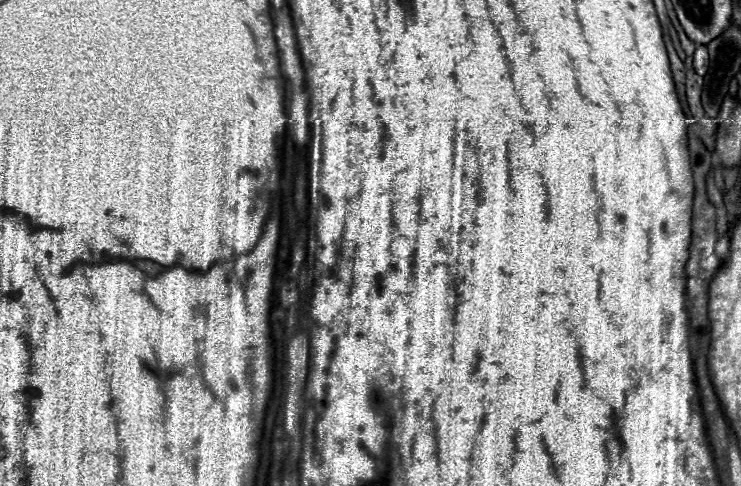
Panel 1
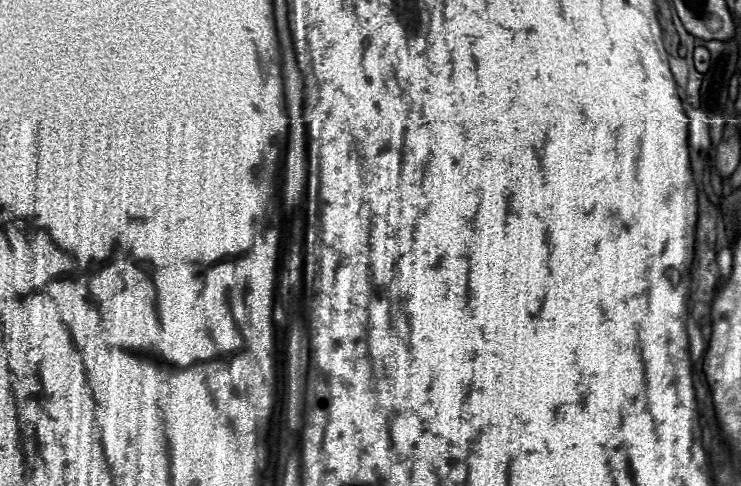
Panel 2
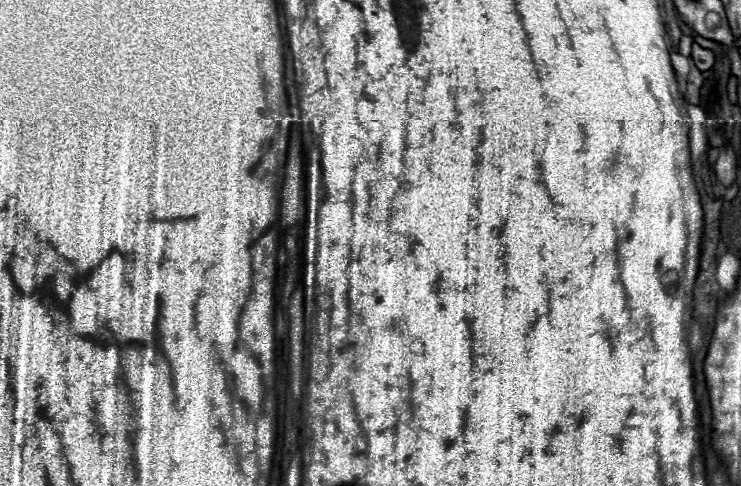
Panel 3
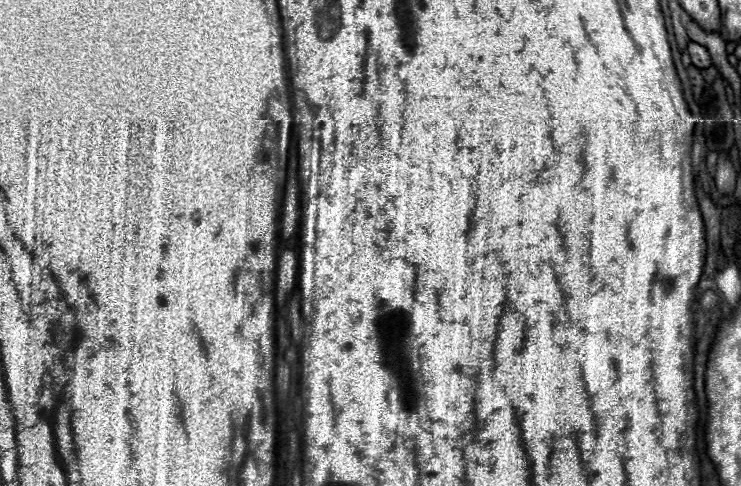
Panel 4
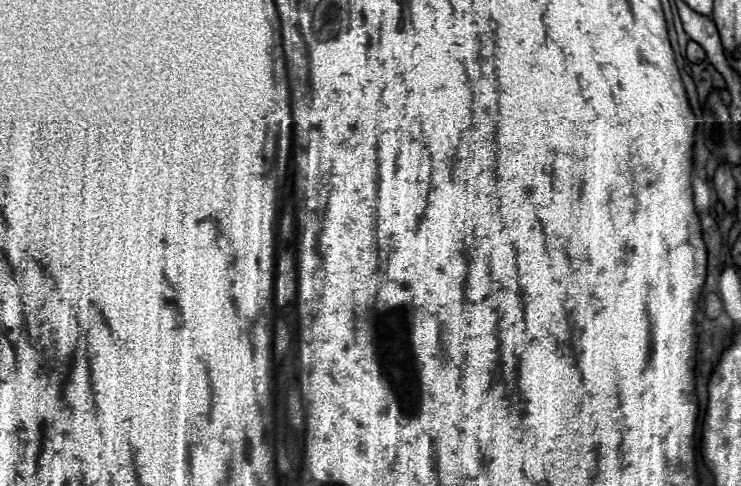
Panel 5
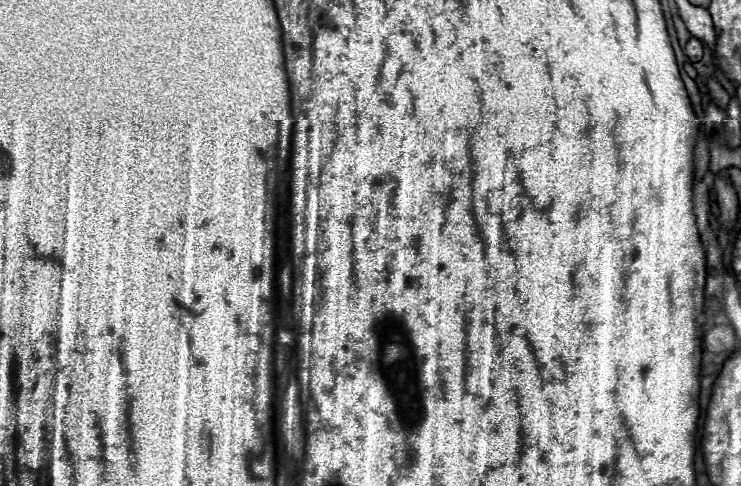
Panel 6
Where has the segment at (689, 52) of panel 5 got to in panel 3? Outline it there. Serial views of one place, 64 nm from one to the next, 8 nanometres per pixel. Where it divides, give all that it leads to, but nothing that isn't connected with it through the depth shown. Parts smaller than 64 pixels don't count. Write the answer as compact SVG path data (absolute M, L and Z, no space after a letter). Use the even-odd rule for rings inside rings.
M696 42L692 44L692 60L694 60L694 64L704 72L704 70L710 70L712 68L712 64L714 64L714 54L712 54L712 50L706 50L706 48L702 48L702 46L698 46Z

